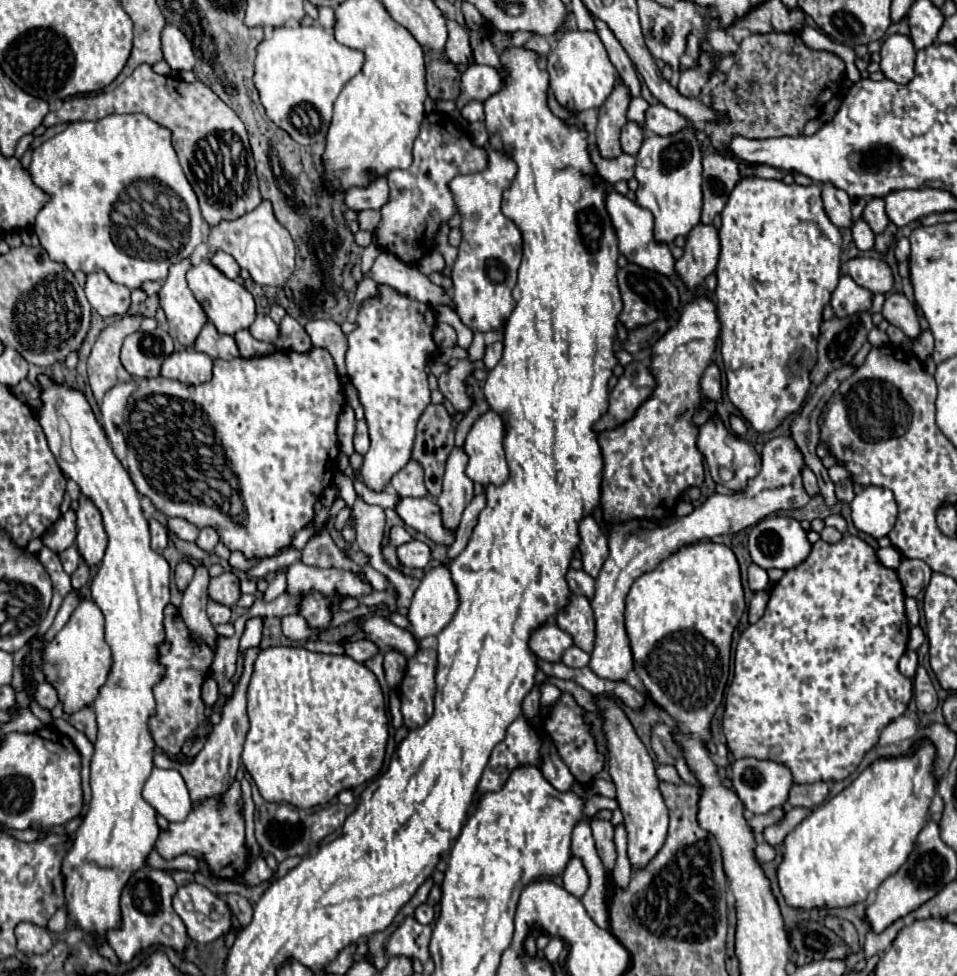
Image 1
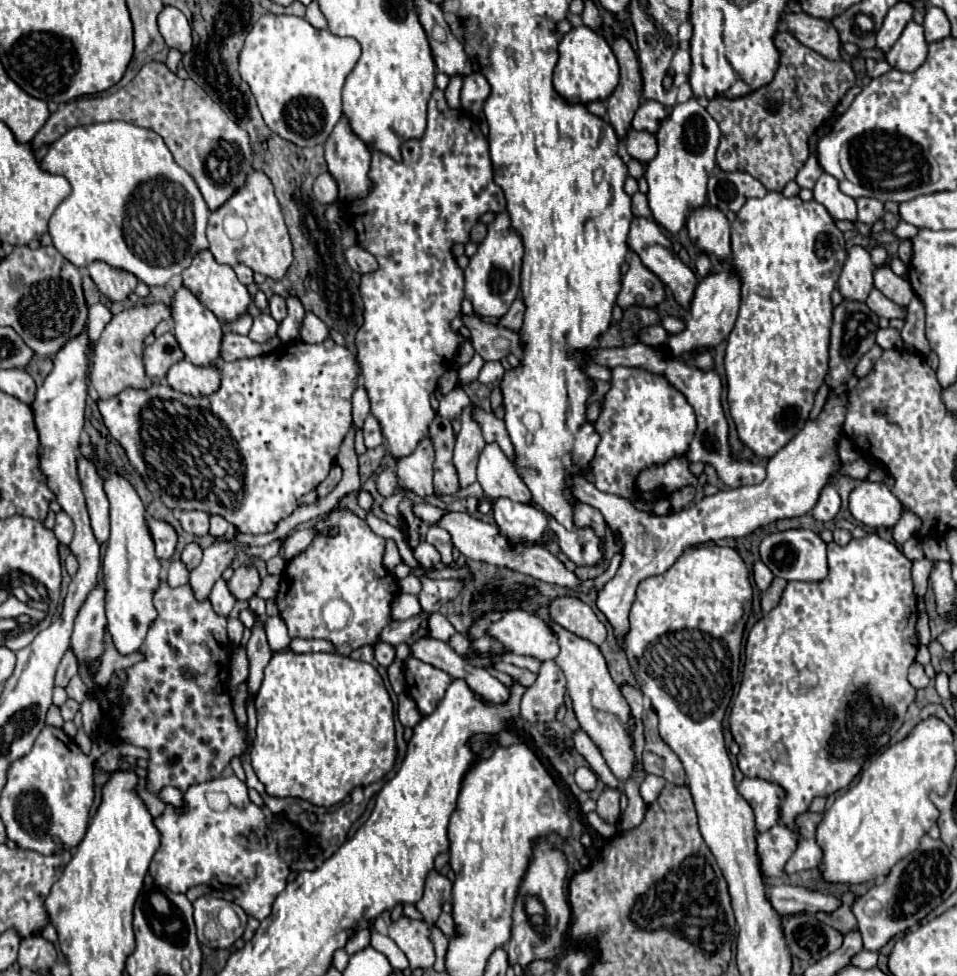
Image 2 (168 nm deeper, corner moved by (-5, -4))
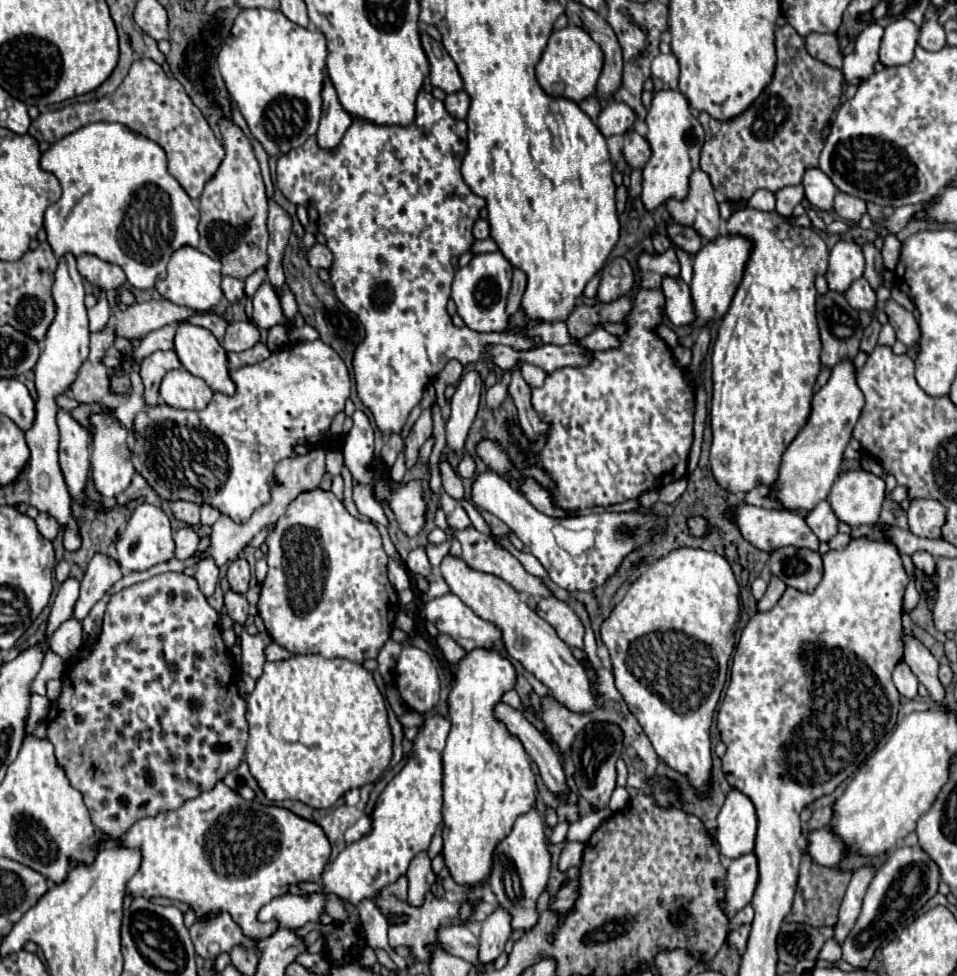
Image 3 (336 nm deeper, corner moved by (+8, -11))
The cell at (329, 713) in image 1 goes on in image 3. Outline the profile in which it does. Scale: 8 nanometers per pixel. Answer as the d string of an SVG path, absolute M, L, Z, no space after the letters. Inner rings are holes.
M293 655L287 661L267 661L263 675L247 697L247 723L249 741L245 761L265 797L271 801L293 799L313 809L329 809L349 789L375 783L393 757L385 699L371 673L347 659Z

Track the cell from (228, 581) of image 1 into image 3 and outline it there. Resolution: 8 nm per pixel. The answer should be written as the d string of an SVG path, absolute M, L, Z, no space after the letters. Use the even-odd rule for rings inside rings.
M243 557L229 563L227 581L229 581L229 587L235 593L241 593L241 595L247 593L247 589L249 589L249 565L247 565L247 561Z

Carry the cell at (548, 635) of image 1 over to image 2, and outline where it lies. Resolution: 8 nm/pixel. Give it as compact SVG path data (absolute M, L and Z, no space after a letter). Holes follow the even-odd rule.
M504 610L500 620L490 622L486 634L496 638L508 652L532 656L540 662L558 654L558 642L550 626L526 610Z

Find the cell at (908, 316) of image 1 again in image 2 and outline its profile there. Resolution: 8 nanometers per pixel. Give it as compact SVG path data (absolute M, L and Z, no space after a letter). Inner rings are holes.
M872 288L872 292L868 294L866 298L866 304L870 306L870 310L874 310L878 316L884 316L884 318L906 318L906 310L898 304L894 304L892 300L888 300L880 290Z

